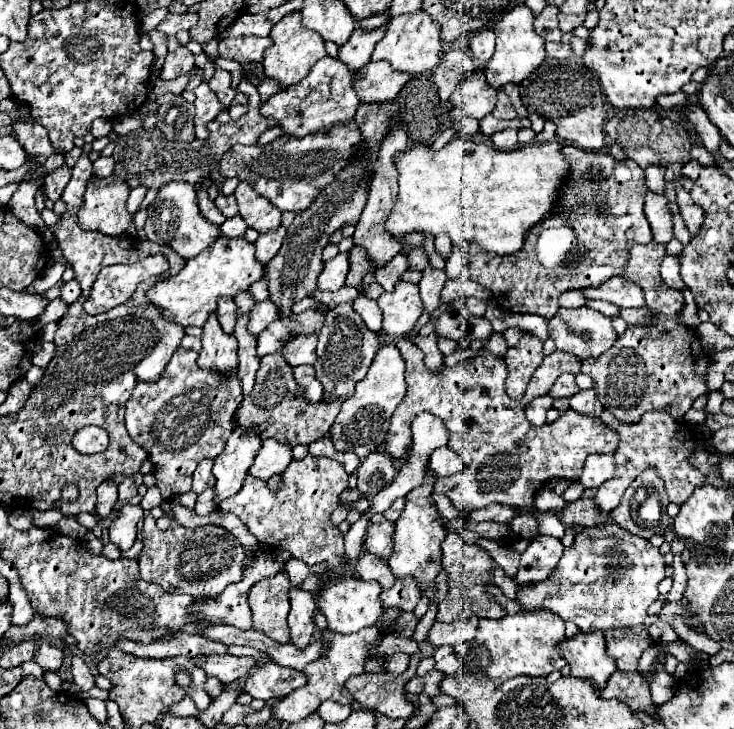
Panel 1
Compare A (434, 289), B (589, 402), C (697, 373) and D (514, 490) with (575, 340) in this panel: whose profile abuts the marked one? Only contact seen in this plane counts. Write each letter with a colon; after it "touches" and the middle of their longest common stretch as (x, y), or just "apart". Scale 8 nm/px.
A: apart
B: apart
C: touches (603, 351)
D: touches (570, 353)

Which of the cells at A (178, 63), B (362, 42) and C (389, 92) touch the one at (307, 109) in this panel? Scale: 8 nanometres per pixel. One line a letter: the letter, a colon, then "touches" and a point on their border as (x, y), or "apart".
A: apart
B: touches (344, 64)
C: touches (355, 90)

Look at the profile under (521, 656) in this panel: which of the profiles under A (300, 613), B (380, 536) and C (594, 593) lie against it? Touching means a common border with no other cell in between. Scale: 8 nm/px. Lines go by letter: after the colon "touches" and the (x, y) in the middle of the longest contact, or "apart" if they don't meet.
A: apart
B: apart
C: touches (547, 609)

